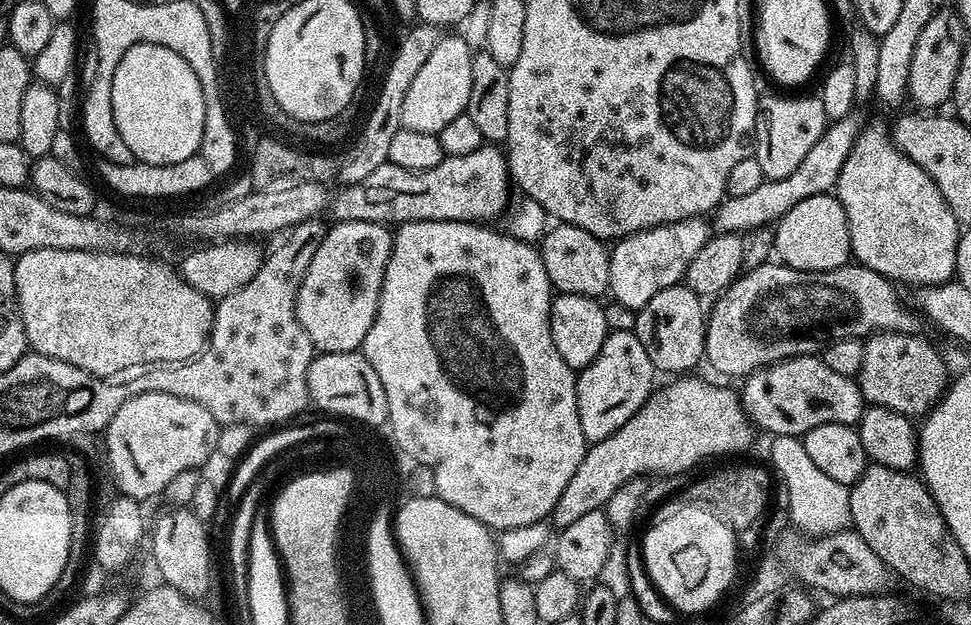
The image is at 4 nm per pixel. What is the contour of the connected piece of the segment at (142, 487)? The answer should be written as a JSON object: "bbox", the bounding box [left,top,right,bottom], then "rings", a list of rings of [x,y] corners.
{"bbox":[102,392,220,502],"rings":[[[143,392],[130,398],[114,414],[102,436],[117,489],[141,502],[159,492],[161,495],[175,476],[199,469],[199,464],[207,462],[208,455],[213,455],[220,430],[214,414],[198,402],[157,392]]]}

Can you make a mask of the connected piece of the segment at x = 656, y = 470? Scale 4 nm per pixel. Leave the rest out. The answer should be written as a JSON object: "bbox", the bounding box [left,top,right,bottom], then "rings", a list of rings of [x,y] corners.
{"bbox":[550,374,754,529],"rings":[[[688,374],[683,378],[676,378],[673,384],[665,388],[657,387],[648,401],[640,407],[610,438],[595,441],[584,453],[578,470],[574,470],[574,478],[570,478],[566,490],[562,490],[562,498],[554,506],[550,517],[551,523],[557,529],[570,526],[577,518],[583,518],[591,512],[599,512],[607,504],[608,499],[626,482],[649,478],[648,476],[676,476],[679,472],[688,472],[695,464],[708,460],[711,456],[728,456],[731,452],[744,452],[752,444],[754,425],[744,412],[741,397],[736,396],[728,388],[720,384],[711,384],[708,380],[699,380],[696,374]]]}

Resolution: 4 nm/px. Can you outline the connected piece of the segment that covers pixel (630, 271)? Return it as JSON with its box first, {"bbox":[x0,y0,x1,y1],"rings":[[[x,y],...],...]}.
{"bbox":[608,218,710,310],"rings":[[[704,218],[679,220],[673,224],[647,228],[615,241],[611,245],[608,258],[610,296],[624,308],[639,310],[646,306],[646,302],[650,302],[650,298],[654,298],[654,294],[658,294],[658,290],[666,290],[681,283],[690,262],[694,262],[694,254],[698,254],[698,250],[702,250],[702,246],[708,241],[710,224],[706,221]]]}

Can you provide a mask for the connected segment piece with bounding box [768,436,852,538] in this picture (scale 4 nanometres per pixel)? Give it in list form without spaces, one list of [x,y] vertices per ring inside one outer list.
[[[772,436],[772,445],[768,448],[768,456],[772,459],[771,467],[780,471],[779,483],[789,491],[788,518],[793,529],[807,534],[809,537],[825,536],[828,533],[842,531],[849,527],[852,515],[850,514],[849,485],[834,482],[834,478],[822,474],[814,461],[806,455],[806,446],[799,436]]]

